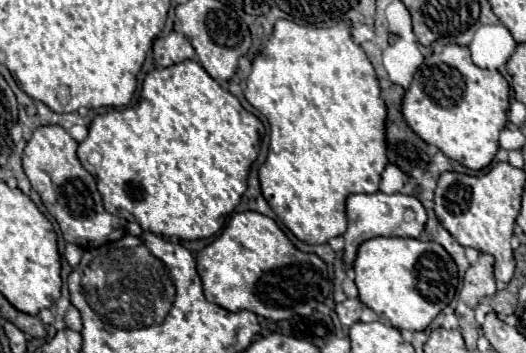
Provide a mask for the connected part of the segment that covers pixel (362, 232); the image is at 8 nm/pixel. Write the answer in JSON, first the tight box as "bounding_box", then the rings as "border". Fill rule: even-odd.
{"bounding_box":[342,191,426,271],"border":[[[376,191],[372,195],[350,195],[346,199],[348,203],[348,229],[342,235],[344,237],[344,255],[342,261],[346,265],[346,271],[352,269],[352,263],[356,259],[356,249],[360,243],[372,237],[420,237],[426,225],[426,209],[424,205],[412,197],[412,195],[386,195],[382,191]]]}

